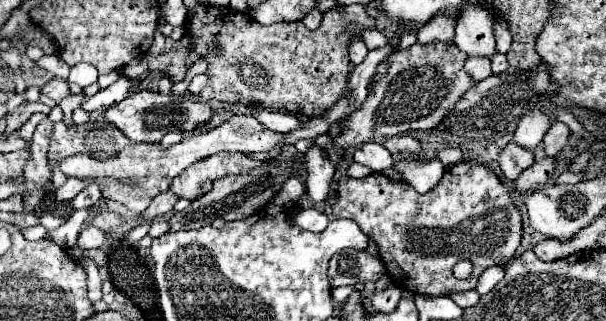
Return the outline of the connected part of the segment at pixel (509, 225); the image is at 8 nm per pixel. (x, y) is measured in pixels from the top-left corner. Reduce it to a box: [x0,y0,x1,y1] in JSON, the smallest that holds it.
[333,159,523,297]

